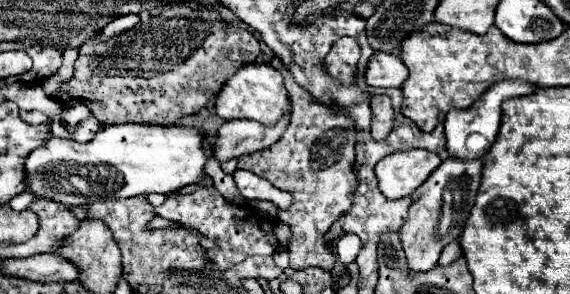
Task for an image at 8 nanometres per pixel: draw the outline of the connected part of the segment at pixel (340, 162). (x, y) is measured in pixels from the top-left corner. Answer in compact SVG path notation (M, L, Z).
M274 55L270 63L272 63L274 69L278 69L284 75L284 81L286 81L286 89L288 89L288 95L290 95L290 101L292 101L290 125L284 131L282 139L278 139L274 145L270 145L266 149L260 149L260 151L254 151L254 153L248 153L248 155L242 155L238 159L238 169L252 171L254 175L270 181L274 187L290 191L294 195L294 203L286 211L278 213L278 219L292 227L292 243L288 247L290 267L304 269L304 267L312 265L312 267L322 267L326 271L332 271L336 259L334 259L334 253L326 251L324 235L332 227L332 223L338 219L338 215L346 213L350 209L352 197L354 197L354 191L356 191L356 173L352 169L352 165L354 165L354 145L356 145L356 135L358 135L356 121L352 121L350 113L346 113L342 107L338 107L334 103L332 105L320 103L306 89L302 89L294 81L290 69L286 65L282 65L280 57Z

